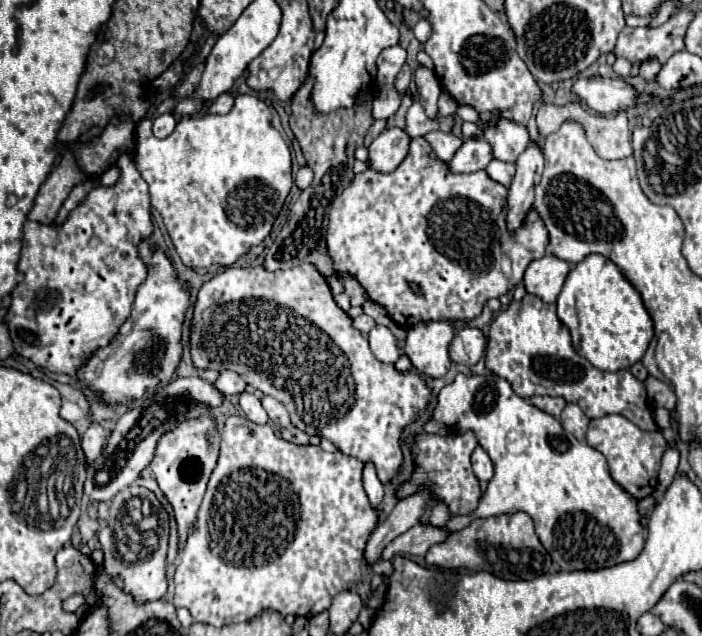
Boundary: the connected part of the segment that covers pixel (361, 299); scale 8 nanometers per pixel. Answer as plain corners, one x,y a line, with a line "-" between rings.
345,273
345,292
351,297
351,306
362,306
368,299
365,289
349,273

